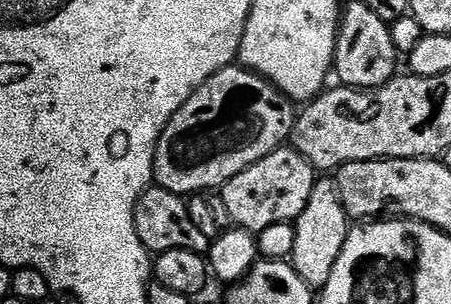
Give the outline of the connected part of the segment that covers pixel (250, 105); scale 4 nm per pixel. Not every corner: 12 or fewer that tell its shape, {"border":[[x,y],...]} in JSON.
{"border":[[224,66],[167,124],[156,185],[216,191],[292,135],[294,103]]}

